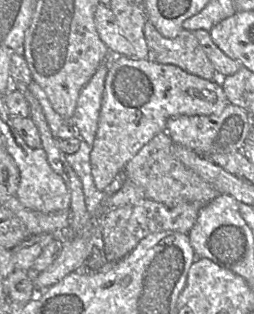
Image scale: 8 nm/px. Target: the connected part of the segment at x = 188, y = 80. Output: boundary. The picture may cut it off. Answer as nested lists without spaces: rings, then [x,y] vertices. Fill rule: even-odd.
[[[112,55],[107,67],[98,127],[90,153],[91,174],[98,190],[108,193],[114,179],[124,173],[127,163],[157,134],[165,132],[167,121],[175,116],[219,114],[229,101],[219,81],[206,80],[171,64],[147,59]]]

